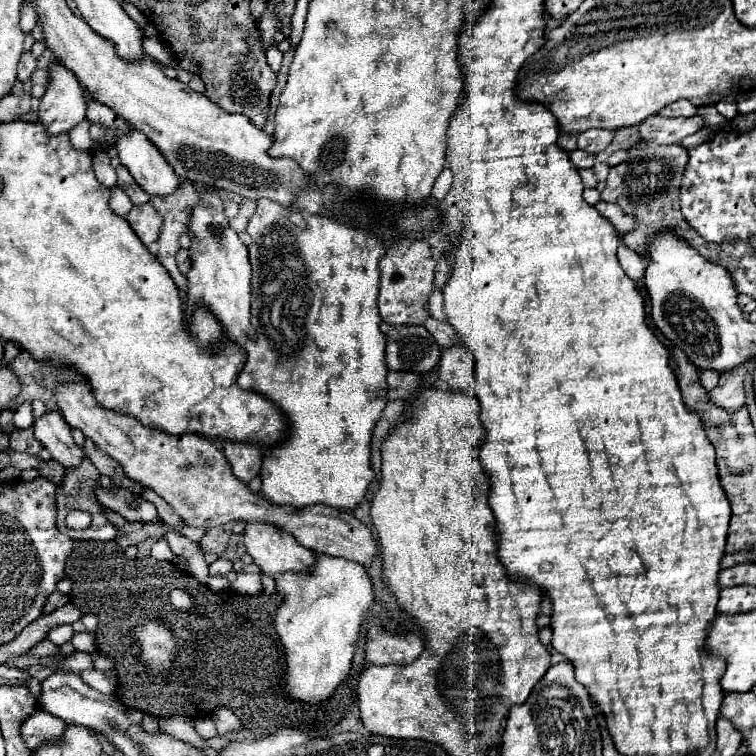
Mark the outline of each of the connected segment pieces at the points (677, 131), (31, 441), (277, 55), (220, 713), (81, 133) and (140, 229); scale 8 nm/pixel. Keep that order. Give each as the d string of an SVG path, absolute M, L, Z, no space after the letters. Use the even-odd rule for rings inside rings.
M700 115L694 117L648 117L638 125L638 139L640 143L658 143L658 145L672 145L680 143L680 139L696 133L704 127L704 121Z
M32 427L30 429L12 429L10 447L14 451L22 451L22 453L28 453L28 455L38 455L38 451L42 449L42 445L34 439Z
M272 43L272 45L268 47L268 51L266 51L266 61L268 61L268 65L270 65L274 71L280 69L280 65L282 65L282 51L276 49L276 43Z
M224 705L218 707L218 709L212 713L212 719L214 719L216 729L218 729L220 735L224 735L224 733L228 733L228 731L234 731L234 729L242 729L242 723L240 723L238 717L234 715L234 711L228 709L228 707L224 707Z
M82 121L78 127L74 127L74 129L68 133L68 137L70 137L70 141L72 141L72 145L74 145L76 149L94 153L98 147L96 147L96 143L90 139L88 127L90 127L90 123L88 123L88 121Z
M150 203L140 205L140 207L132 207L132 211L126 215L126 221L130 223L134 233L140 237L140 241L146 247L150 247L158 239L162 219Z

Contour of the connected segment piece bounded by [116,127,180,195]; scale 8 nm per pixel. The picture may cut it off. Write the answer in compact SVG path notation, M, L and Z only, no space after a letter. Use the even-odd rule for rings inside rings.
M130 127L124 135L116 139L118 159L138 185L150 195L168 195L174 193L180 179L170 169L170 163L162 157L158 147L140 131Z

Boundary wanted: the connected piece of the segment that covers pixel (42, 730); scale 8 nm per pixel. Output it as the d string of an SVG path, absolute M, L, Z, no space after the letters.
M44 711L32 713L20 725L20 737L28 749L36 749L42 741L62 737L62 733L64 733L64 721Z

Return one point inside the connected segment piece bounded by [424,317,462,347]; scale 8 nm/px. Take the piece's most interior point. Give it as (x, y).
(445, 336)

